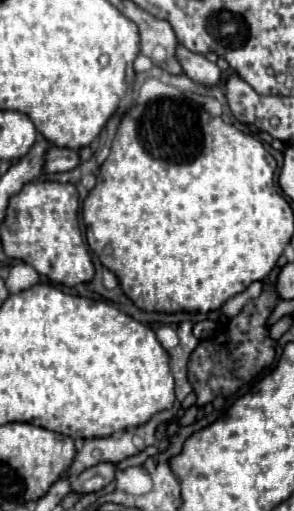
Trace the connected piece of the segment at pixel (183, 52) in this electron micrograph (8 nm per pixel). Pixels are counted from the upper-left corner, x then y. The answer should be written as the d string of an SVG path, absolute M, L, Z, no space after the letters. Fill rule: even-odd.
M182 45L178 47L176 55L178 55L180 63L182 63L184 73L194 83L200 83L200 85L206 85L206 87L216 87L222 81L222 71L218 69L218 65L210 63L204 55L192 53L192 51L184 49Z

